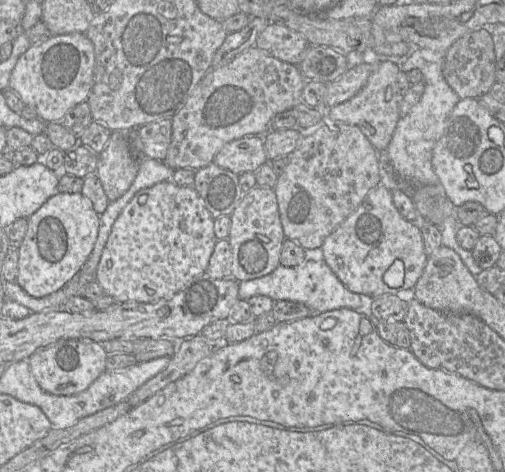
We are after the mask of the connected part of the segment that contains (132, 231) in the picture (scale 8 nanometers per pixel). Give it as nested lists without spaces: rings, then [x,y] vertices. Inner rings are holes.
[[[166,180],[139,190],[112,226],[97,267],[96,281],[105,295],[118,302],[157,302],[173,297],[206,273],[217,242],[214,221],[215,218],[193,186],[179,186]]]

